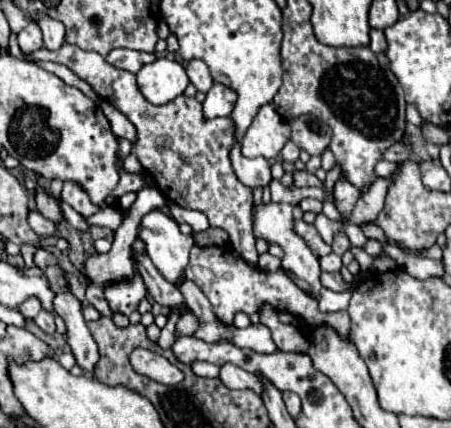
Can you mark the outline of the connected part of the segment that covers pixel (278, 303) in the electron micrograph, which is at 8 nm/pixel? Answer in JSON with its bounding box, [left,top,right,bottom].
[187,245,349,339]

